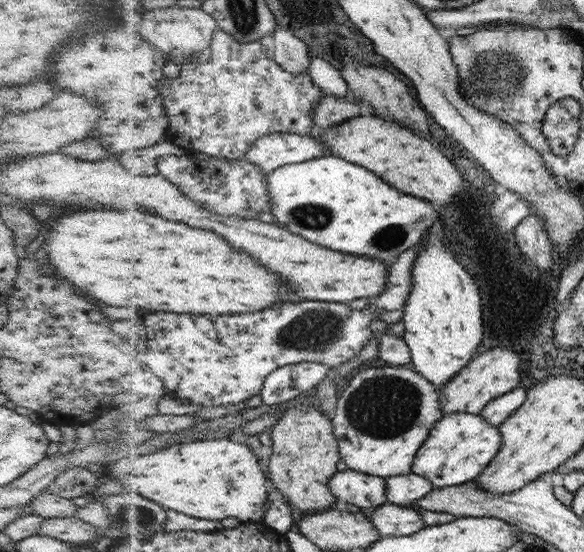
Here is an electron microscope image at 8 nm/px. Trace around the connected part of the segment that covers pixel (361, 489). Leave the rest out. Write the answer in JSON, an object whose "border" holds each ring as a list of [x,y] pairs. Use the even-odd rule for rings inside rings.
{"border":[[[347,468],[330,480],[330,487],[338,496],[340,506],[351,503],[362,510],[372,511],[387,504],[386,479]]]}

